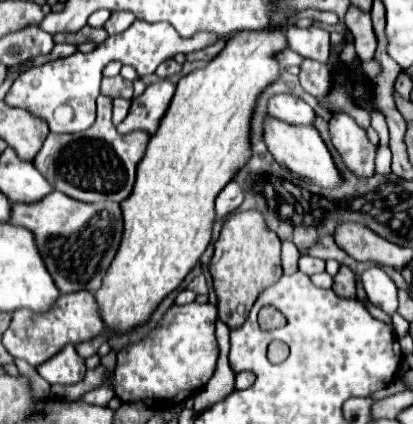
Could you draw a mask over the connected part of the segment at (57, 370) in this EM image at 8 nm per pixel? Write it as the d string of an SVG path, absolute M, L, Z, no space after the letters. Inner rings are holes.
M66 346L58 356L46 360L46 364L38 366L38 374L50 384L78 384L86 374L84 360L76 354L74 346Z

